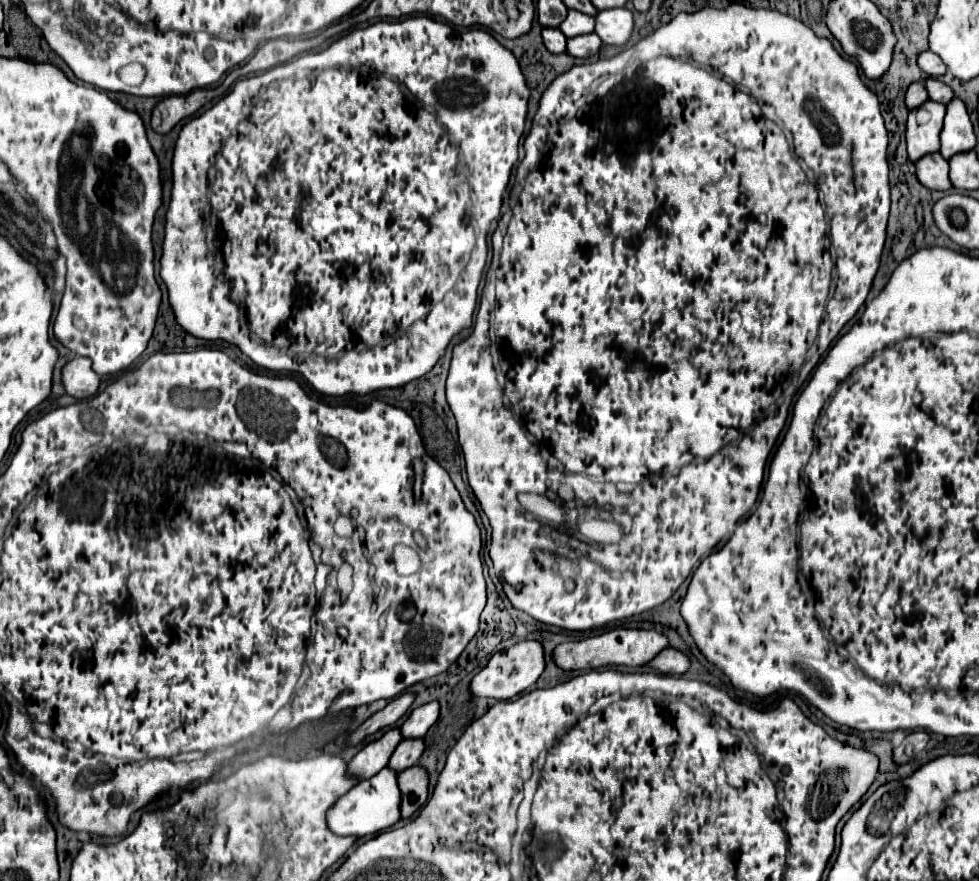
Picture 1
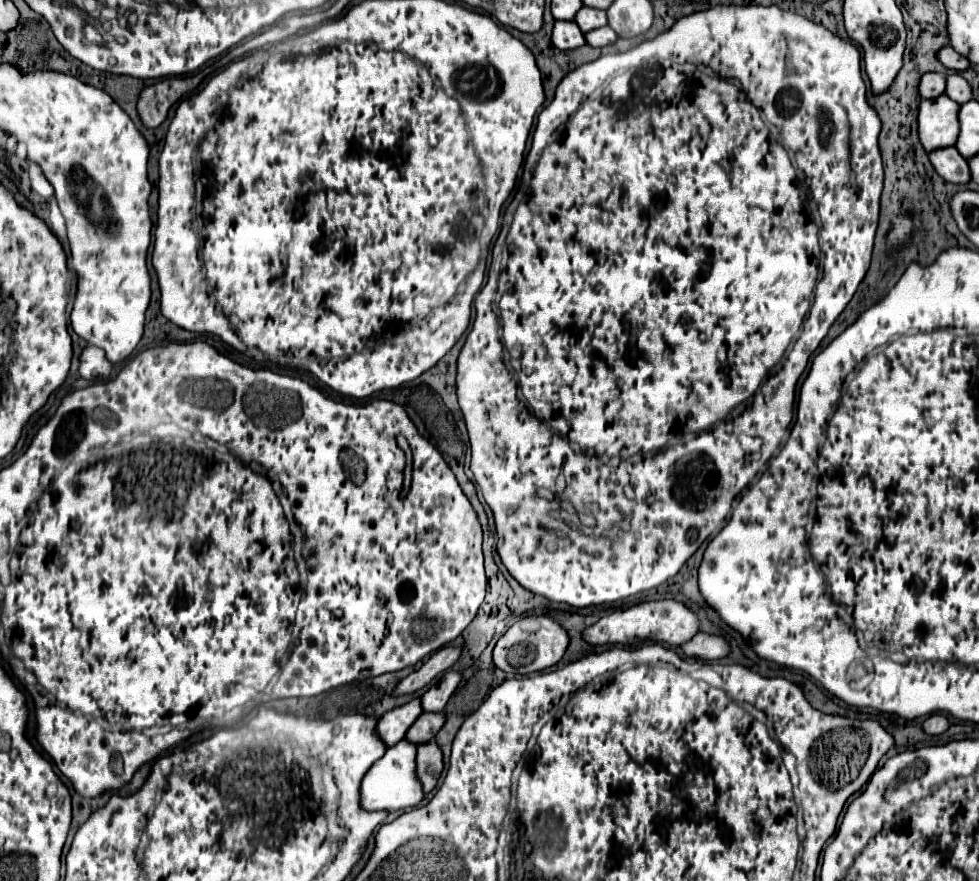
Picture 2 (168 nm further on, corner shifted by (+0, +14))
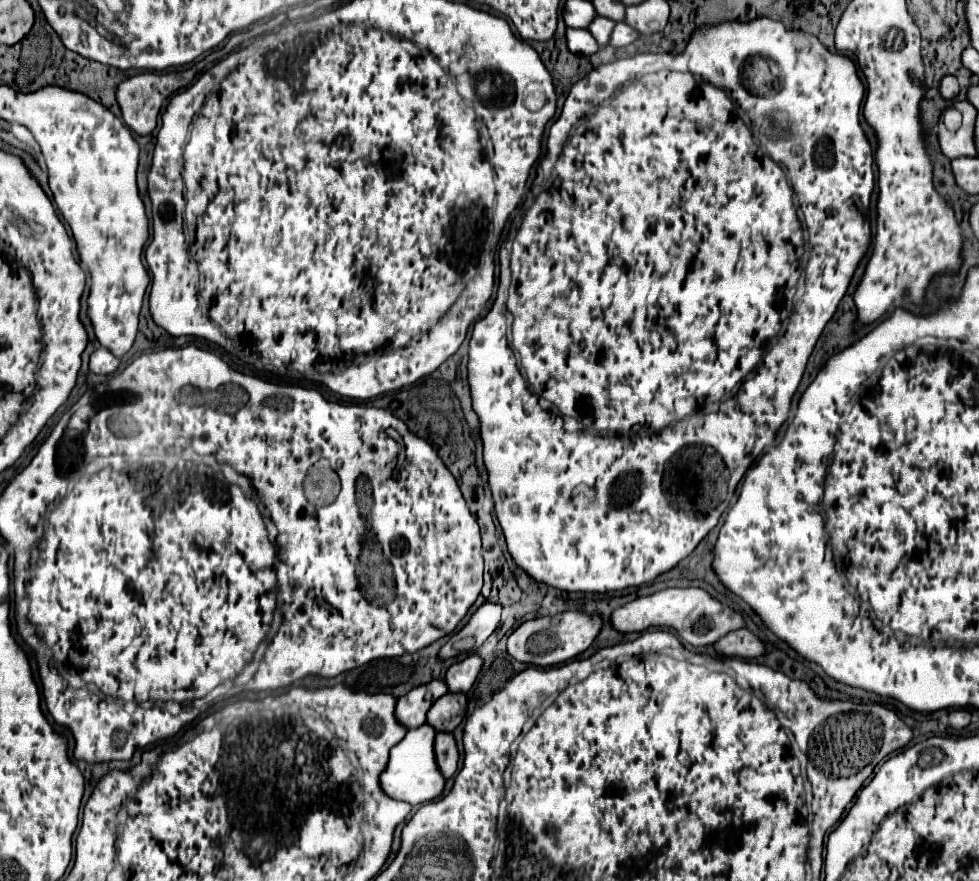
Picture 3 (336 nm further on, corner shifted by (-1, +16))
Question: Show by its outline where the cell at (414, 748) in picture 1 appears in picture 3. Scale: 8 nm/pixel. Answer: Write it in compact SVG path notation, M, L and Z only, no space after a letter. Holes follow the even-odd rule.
M445 694L427 712L427 724L437 732L453 732L467 710L465 694Z

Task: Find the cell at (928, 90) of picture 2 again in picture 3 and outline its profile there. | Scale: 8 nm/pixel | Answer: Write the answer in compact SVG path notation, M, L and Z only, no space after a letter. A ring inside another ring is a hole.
M943 76L941 82L939 82L939 94L945 98L945 100L953 100L959 92L959 84L957 84L957 78L955 76Z

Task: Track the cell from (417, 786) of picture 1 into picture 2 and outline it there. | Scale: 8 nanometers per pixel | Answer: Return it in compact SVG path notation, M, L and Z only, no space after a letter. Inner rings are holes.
M432 740L418 746L418 776L422 780L424 792L430 792L444 770L444 758L440 746Z

